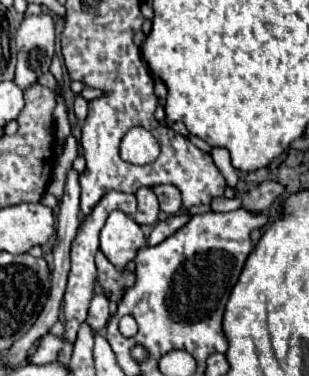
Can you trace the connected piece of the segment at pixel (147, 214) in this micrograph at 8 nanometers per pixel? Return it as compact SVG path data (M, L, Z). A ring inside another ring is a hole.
M143 186L135 192L135 196L137 196L137 202L139 202L137 214L133 216L135 222L141 224L141 226L143 224L155 224L157 216L159 216L159 202L157 202L157 196L153 194L153 190Z

